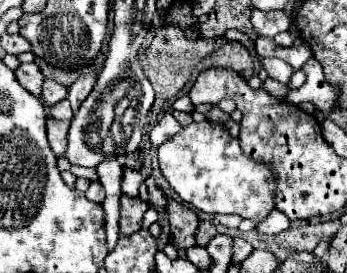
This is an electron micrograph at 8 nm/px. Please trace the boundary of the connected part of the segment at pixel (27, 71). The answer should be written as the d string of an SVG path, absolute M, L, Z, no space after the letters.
M20 64L16 68L16 80L34 96L40 96L40 86L44 82L44 76L36 64Z

